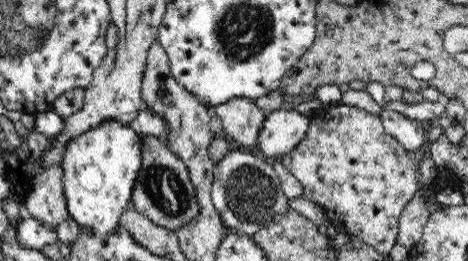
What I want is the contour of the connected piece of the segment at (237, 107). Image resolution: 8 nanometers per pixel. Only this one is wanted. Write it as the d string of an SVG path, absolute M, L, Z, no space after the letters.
M198 98L208 110L212 110L220 118L226 134L236 140L241 149L254 146L256 138L267 112L256 106L255 101L248 98L232 98L222 104L209 104Z

